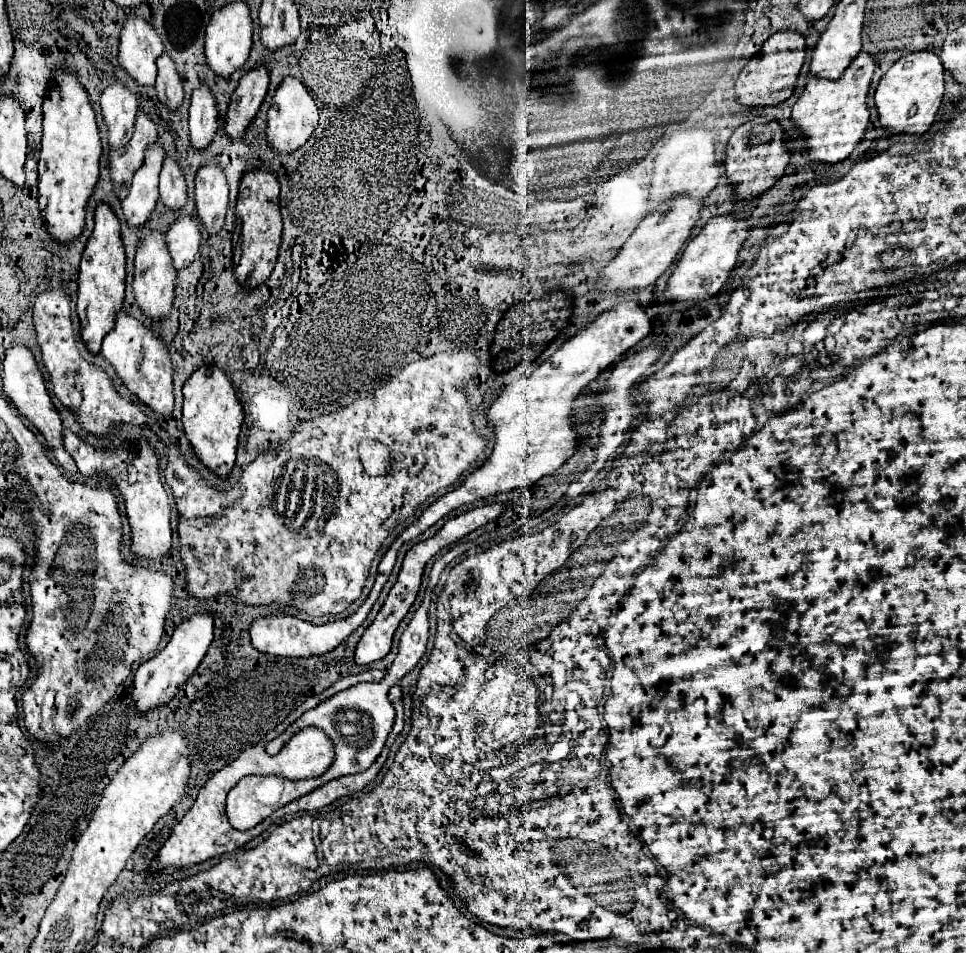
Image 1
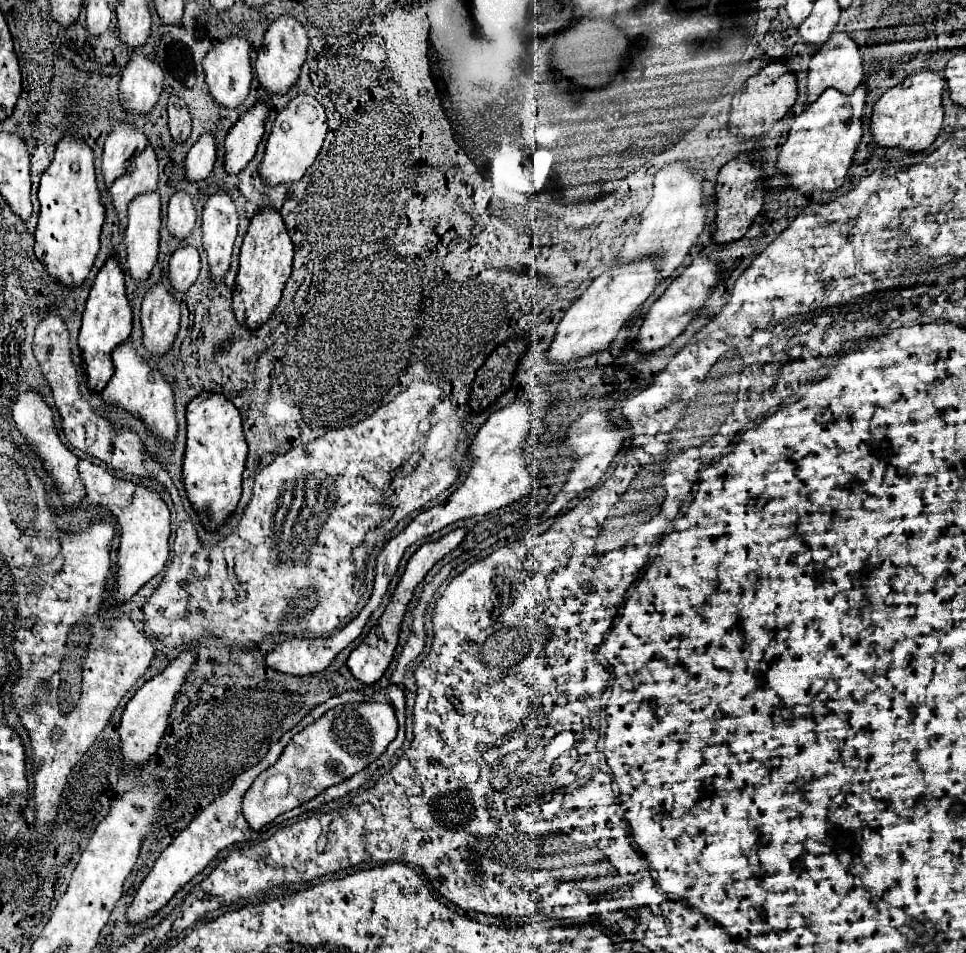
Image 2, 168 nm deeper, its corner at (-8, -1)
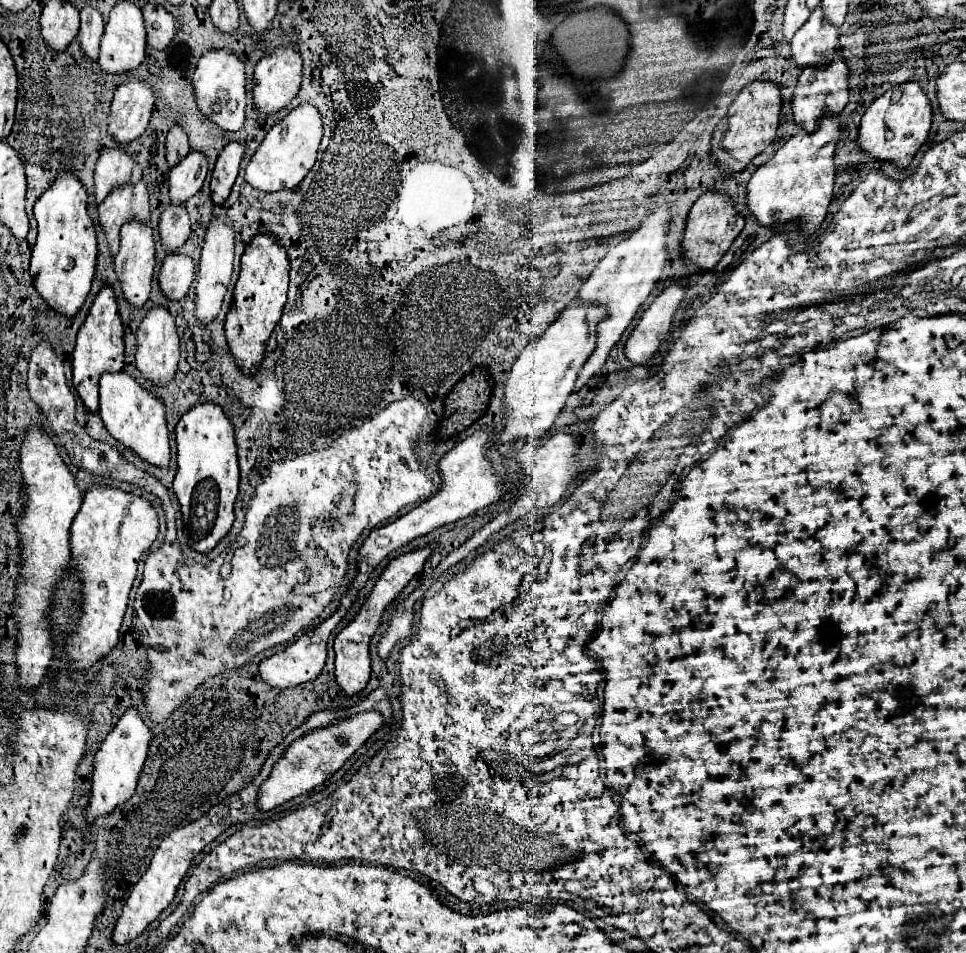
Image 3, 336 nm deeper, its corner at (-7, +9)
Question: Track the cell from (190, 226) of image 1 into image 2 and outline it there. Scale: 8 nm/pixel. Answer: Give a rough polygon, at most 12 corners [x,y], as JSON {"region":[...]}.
{"region":[[181,247],[169,259],[175,291],[185,293],[197,281],[197,249]]}

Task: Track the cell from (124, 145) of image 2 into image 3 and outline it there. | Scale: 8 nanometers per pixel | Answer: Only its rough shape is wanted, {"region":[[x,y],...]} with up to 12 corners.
{"region":[[122,147],[96,163],[96,201],[116,185],[136,183],[142,167]]}

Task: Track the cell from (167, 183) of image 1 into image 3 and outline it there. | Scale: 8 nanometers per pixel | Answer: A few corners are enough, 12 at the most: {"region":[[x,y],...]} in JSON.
{"region":[[166,207],[160,237],[168,253],[190,235],[186,207]]}

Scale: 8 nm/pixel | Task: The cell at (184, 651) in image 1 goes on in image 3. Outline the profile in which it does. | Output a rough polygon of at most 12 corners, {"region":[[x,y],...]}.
{"region":[[128,707],[96,753],[88,823],[134,795],[152,731]]}

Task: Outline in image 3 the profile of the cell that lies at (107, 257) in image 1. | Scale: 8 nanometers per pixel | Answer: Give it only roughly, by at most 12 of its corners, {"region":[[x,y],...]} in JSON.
{"region":[[114,289],[98,291],[78,331],[78,395],[98,411],[98,379],[124,367]]}

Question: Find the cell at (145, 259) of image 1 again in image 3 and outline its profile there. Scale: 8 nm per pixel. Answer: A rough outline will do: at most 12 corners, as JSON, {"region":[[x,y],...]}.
{"region":[[154,305],[136,331],[138,371],[154,383],[176,373],[172,313]]}

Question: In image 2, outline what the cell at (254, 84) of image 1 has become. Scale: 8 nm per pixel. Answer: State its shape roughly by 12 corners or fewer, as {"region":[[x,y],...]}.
{"region":[[267,105],[243,113],[225,139],[225,171],[255,157]]}

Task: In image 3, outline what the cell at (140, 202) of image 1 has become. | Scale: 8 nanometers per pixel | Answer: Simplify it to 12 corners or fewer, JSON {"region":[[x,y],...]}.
{"region":[[130,219],[114,269],[124,297],[140,307],[154,273],[152,225]]}

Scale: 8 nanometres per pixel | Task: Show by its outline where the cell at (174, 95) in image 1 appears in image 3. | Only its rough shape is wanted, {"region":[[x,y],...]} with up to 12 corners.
{"region":[[172,125],[166,137],[168,165],[190,151],[188,135]]}

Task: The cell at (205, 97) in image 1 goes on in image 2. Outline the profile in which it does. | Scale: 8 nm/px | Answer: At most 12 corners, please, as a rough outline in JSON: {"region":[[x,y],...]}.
{"region":[[211,133],[191,147],[185,157],[185,179],[199,183],[215,163]]}

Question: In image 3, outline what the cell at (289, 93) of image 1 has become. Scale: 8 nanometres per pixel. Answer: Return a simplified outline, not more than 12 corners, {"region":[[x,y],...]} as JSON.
{"region":[[312,103],[278,121],[246,167],[260,191],[296,187],[316,161]]}

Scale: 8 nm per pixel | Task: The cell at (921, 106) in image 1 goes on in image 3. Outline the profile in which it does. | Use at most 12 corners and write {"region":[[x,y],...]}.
{"region":[[918,81],[890,87],[862,115],[872,159],[908,167],[932,105]]}

